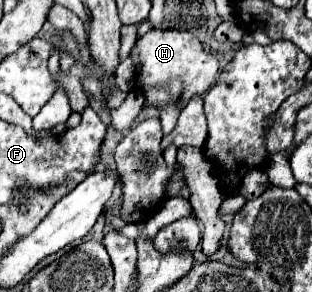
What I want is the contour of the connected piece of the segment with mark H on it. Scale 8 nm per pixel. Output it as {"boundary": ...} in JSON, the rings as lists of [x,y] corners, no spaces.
{"boundary":[[[152,28],[148,34],[144,34],[134,50],[132,50],[132,60],[138,66],[136,74],[138,74],[138,86],[146,88],[146,86],[162,86],[168,84],[170,80],[182,78],[184,80],[184,90],[182,90],[182,98],[178,102],[180,108],[184,108],[184,104],[188,104],[188,100],[196,94],[204,94],[214,82],[216,82],[216,74],[218,74],[218,60],[212,52],[204,50],[202,42],[190,34],[190,32],[182,32],[182,30],[156,30]]]}

